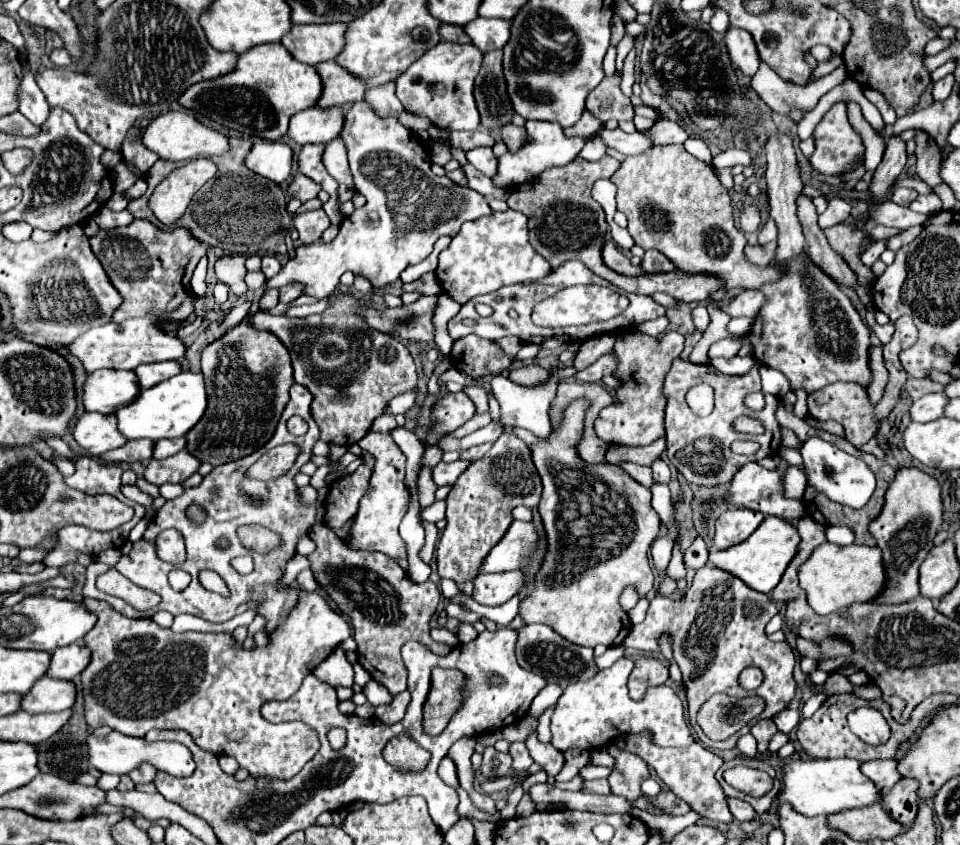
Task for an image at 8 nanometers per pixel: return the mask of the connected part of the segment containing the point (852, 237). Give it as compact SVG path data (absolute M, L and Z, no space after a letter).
M839 222L835 226L829 226L823 232L825 232L831 248L837 250L845 258L845 262L851 266L851 270L859 276L859 284L861 286L871 286L875 276L859 260L859 246L865 240L865 236L857 228L849 226L847 222Z

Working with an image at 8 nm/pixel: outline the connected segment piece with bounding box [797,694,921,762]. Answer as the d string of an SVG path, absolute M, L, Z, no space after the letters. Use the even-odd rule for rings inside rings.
M835 694L835 696L829 696L821 708L809 718L809 720L801 720L799 728L797 728L797 740L801 742L805 754L809 758L855 758L859 762L865 762L865 760L875 760L875 758L895 758L899 746L909 740L915 730L921 726L921 722L909 722L909 724L899 724L893 720L891 716L891 706L885 702L885 700L863 700L855 694ZM873 704L877 710L883 712L883 716L887 718L887 722L891 724L891 738L889 742L881 744L881 746L869 746L865 744L861 738L857 738L851 730L849 730L849 724L847 724L847 714L853 712L855 708L859 706L869 706Z

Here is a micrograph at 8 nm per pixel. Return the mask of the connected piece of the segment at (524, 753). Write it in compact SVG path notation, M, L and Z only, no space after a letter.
M524 742L512 743L515 743L512 747L511 745L509 747L509 753L513 758L512 770L513 772L517 772L517 774L521 774L521 772L525 772L525 770L529 770L533 766L533 760L531 760L529 750L527 750Z

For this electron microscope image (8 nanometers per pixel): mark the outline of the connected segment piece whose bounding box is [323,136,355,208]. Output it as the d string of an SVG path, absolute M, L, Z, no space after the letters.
M337 136L335 140L327 142L325 154L323 154L323 164L327 166L327 172L337 180L339 188L337 188L337 200L339 200L339 208L349 202L355 194L355 186L353 186L353 176L347 164L347 150L343 140Z

